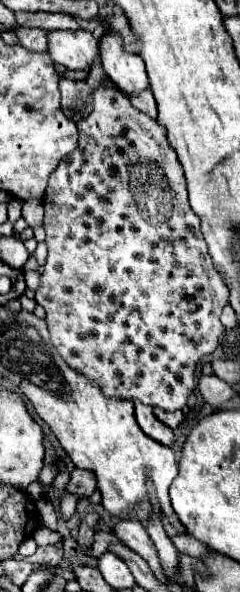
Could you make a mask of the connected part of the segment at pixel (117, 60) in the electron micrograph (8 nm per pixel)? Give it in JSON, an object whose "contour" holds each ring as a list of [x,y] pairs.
{"contour":[[[105,32],[99,38],[99,56],[105,68],[105,74],[117,84],[121,92],[139,94],[149,86],[141,56],[127,52],[117,32]]]}

